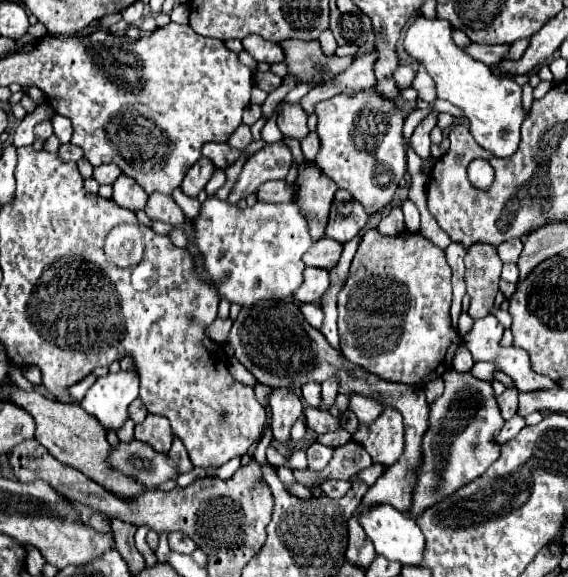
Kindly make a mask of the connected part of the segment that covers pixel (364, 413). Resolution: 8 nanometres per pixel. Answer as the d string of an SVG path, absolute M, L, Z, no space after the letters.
M357 393L351 395L349 409L355 411L355 415L359 417L359 421L365 423L365 425L371 425L383 413L383 405L381 403L371 401L371 399L367 399L363 395L357 395Z

